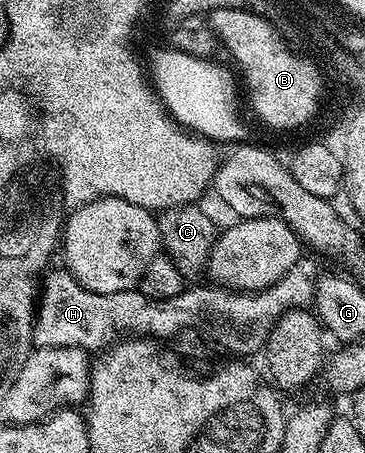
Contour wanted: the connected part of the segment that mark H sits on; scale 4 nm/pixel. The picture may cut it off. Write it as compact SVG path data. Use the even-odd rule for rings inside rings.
M53 268L44 275L32 338L36 347L81 347L97 352L112 345L120 336L115 326L111 326L111 306L107 306L105 293L86 289L65 268Z

